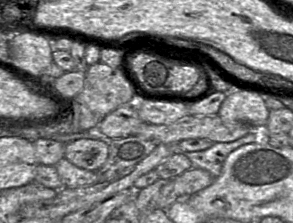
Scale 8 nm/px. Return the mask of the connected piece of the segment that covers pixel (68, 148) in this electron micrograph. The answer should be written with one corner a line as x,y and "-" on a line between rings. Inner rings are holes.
77,139
65,145
64,158
73,165
98,171
108,158
109,146
99,139

